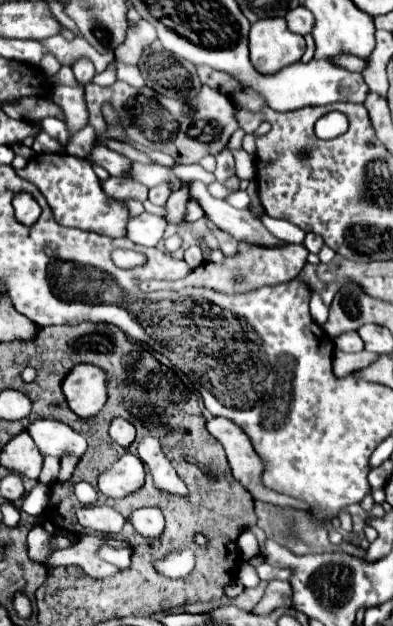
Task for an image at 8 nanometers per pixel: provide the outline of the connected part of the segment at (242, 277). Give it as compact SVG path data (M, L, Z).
M240 242L238 252L228 256L224 262L204 262L192 270L192 286L212 288L224 294L238 294L238 292L252 292L262 286L276 286L290 282L298 276L302 266L306 264L308 250L302 244L282 244L276 248L264 248Z

